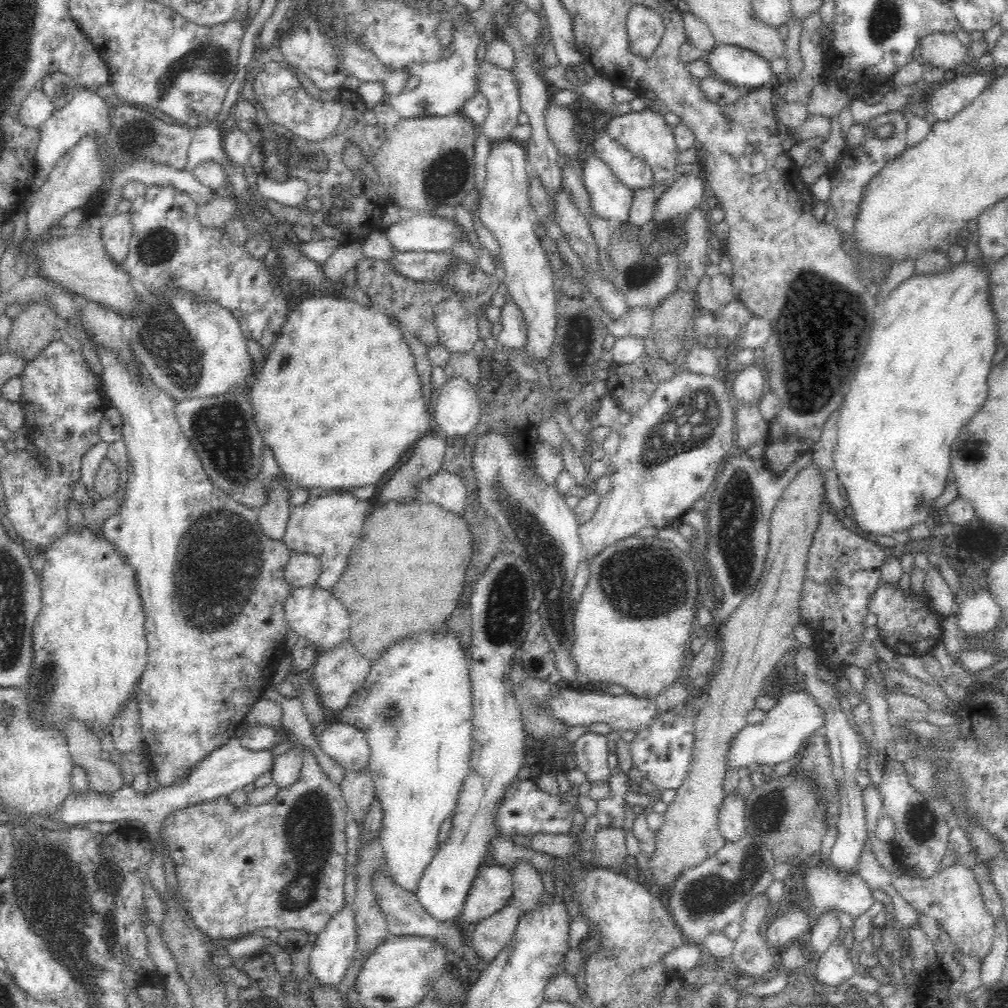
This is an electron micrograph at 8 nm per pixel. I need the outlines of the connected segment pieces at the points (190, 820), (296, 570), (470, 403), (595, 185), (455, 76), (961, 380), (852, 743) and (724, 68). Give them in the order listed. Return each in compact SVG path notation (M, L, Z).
M300 746L302 753L302 768L296 783L290 784L278 790L278 794L266 802L266 804L234 805L229 802L228 796L214 798L186 809L172 812L164 819L165 843L167 845L169 858L172 860L176 874L178 887L182 895L188 901L190 915L193 916L197 926L200 926L207 936L212 939L242 939L245 936L254 935L262 928L273 928L278 931L296 930L310 933L320 933L328 925L328 922L344 906L346 902L346 892L344 892L344 882L346 882L346 827L350 817L349 806L344 799L341 784L330 780L330 776L322 770L322 766L317 763L314 750L310 746Z
M292 552L284 569L285 580L291 588L308 587L316 584L320 573L320 559L310 553Z
M454 375L444 382L444 386L438 389L433 397L430 411L438 424L438 432L447 440L453 439L454 436L464 436L470 433L477 423L480 402L475 388L466 378Z
M593 155L584 158L584 181L586 181L588 193L592 195L594 211L598 216L601 216L604 220L609 220L612 226L629 222L630 208L632 208L634 200L634 189L620 182L616 173L610 169L610 165Z
M469 11L465 17L459 17L453 25L454 51L448 58L440 58L438 61L426 61L424 63L412 61L405 64L403 70L407 74L418 76L420 82L416 88L408 92L400 91L395 95L386 96L386 100L396 110L401 119L412 120L425 117L444 117L450 114L460 113L464 105L470 103L472 98L479 96L480 90L475 77L477 56L481 44L480 37L475 33Z
M964 258L960 264L949 264L944 270L933 273L916 273L905 279L898 285L882 304L883 314L873 323L870 332L870 340L866 351L859 362L858 371L854 376L850 391L843 398L842 406L839 408L837 436L838 444L834 450L834 468L842 488L854 512L854 520L866 534L875 537L877 535L890 535L895 532L906 531L910 525L924 521L930 522L930 513L933 510L933 500L944 490L947 474L950 470L950 451L959 430L969 421L969 418L982 406L982 402L988 396L988 374L994 364L999 341L999 324L992 293L990 293L990 268L996 260L980 258L980 260L968 260Z
M812 648L796 650L794 666L797 671L794 677L802 679L806 684L806 689L810 689L814 697L818 698L822 707L826 709L826 726L821 729L821 734L827 744L830 772L834 781L836 781L836 785L838 785L838 803L840 803L839 822L837 823L838 834L832 848L830 860L839 869L839 872L857 873L858 856L860 856L864 839L867 838L863 788L857 782L857 777L860 774L858 772L858 762L862 758L861 739L858 732L848 722L844 711L842 711L839 697L834 693L834 687L818 677L818 662L818 656Z
M715 42L708 51L708 66L716 72L716 78L733 86L774 86L769 60L746 47Z

